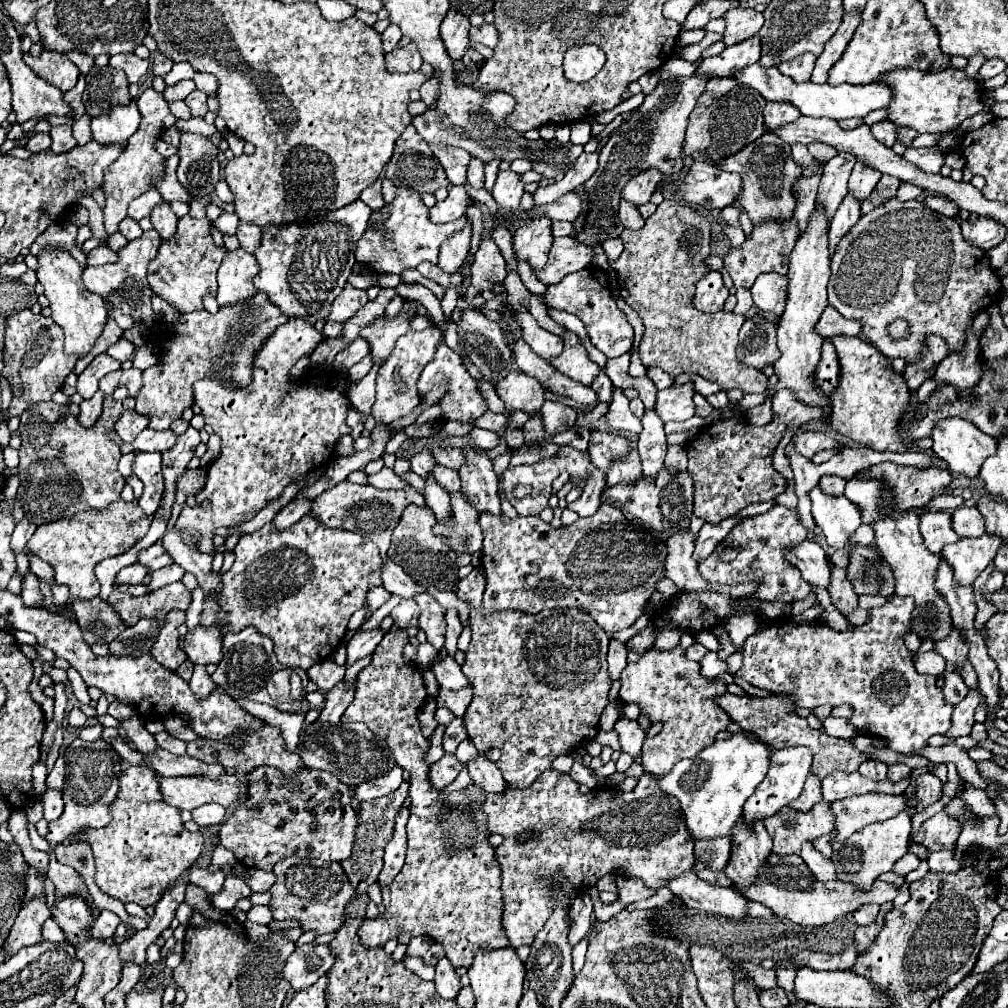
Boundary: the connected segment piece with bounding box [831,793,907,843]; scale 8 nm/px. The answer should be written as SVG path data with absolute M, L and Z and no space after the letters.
M867 793L859 797L847 797L831 803L831 813L835 815L835 831L837 835L831 839L843 841L847 835L853 835L861 827L885 821L891 815L903 811L907 799L905 795L883 795L883 793Z

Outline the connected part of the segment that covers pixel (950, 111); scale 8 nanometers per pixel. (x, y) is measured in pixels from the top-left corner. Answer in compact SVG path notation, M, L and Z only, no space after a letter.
M917 69L907 71L891 71L887 79L881 79L895 87L895 101L889 107L889 121L897 125L915 127L919 133L935 133L935 131L951 131L957 129L965 119L981 113L981 89L979 85L965 75L961 69L947 69L943 73L925 73Z

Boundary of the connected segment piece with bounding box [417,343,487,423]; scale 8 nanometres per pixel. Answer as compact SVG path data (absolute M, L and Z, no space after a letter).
M439 343L437 353L435 353L435 359L425 365L425 369L421 371L421 375L419 375L419 379L417 379L419 397L425 399L427 391L429 391L431 387L435 387L435 385L447 385L447 391L445 391L445 395L441 397L441 401L435 403L435 405L439 405L441 411L443 411L443 413L441 413L441 419L445 419L445 421L459 421L459 423L471 423L471 421L479 419L479 417L487 411L487 403L483 401L483 397L481 397L481 393L479 393L479 389L477 389L477 383L473 381L473 377L467 373L467 369L465 369L465 365L463 365L459 353L451 351L445 343Z

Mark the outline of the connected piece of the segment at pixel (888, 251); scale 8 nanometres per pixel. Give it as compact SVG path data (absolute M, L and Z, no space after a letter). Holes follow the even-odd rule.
M889 199L875 211L863 215L839 243L839 249L831 259L827 293L829 305L845 319L859 321L863 325L863 337L871 345L879 347L885 357L901 357L905 363L915 363L927 349L927 335L943 337L949 353L959 353L967 343L967 329L971 327L975 315L1003 299L1003 285L1001 277L991 269L987 253L963 239L957 219L939 215L917 199L905 203ZM897 317L909 321L909 339L891 339L887 335L887 325Z

